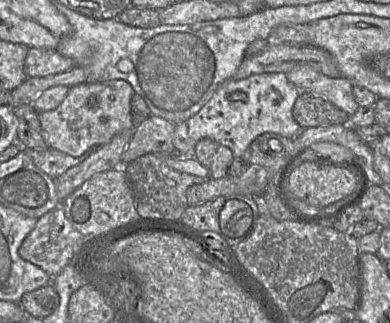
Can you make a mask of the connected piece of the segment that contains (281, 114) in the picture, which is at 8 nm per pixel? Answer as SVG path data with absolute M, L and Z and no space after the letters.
M284 73L230 79L221 84L200 111L187 120L189 137L196 143L203 138L213 139L231 149L234 158L242 158L253 140L263 133L276 133L294 139L304 130L292 114L299 94L300 90Z

